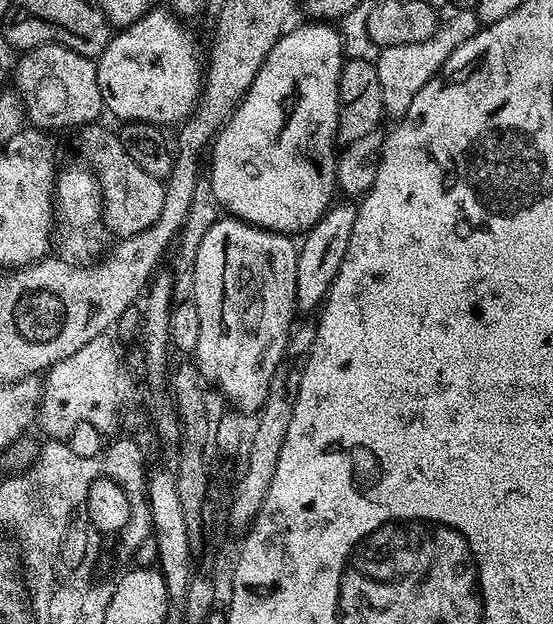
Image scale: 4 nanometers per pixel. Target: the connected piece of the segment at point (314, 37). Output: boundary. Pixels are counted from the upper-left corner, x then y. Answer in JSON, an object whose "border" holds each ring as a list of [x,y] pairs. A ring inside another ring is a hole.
{"border":[[[312,24],[316,25],[300,25],[297,29],[289,28],[287,32],[277,39],[273,49],[266,55],[261,69],[254,76],[253,83],[247,93],[241,98],[239,105],[233,110],[232,116],[228,118],[223,125],[223,129],[216,134],[215,140],[210,145],[210,155],[212,153],[210,182],[218,205],[227,210],[231,216],[239,217],[240,220],[246,221],[250,225],[259,225],[261,229],[270,229],[273,233],[300,235],[311,229],[312,225],[318,223],[320,218],[328,212],[334,201],[332,192],[335,194],[338,189],[336,184],[336,166],[338,164],[336,116],[340,110],[340,72],[346,60],[344,52],[345,38],[335,24]]]}

